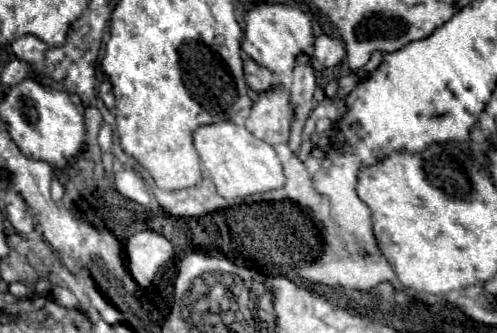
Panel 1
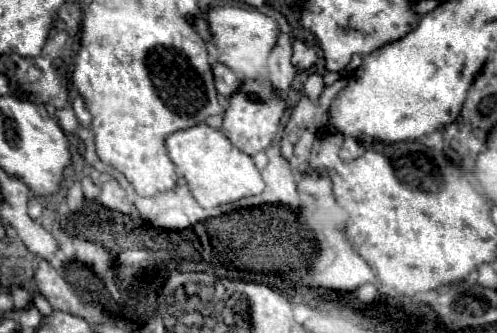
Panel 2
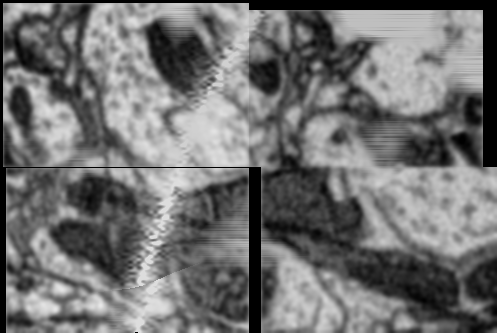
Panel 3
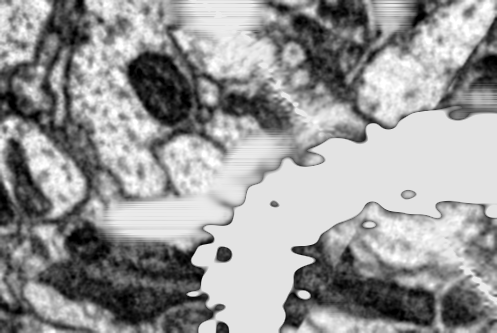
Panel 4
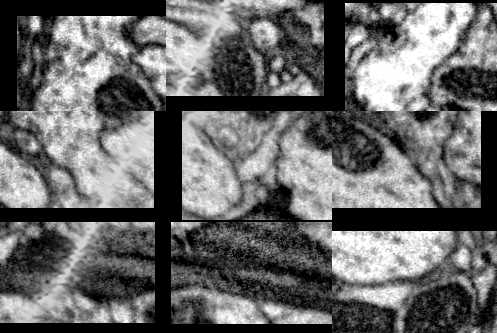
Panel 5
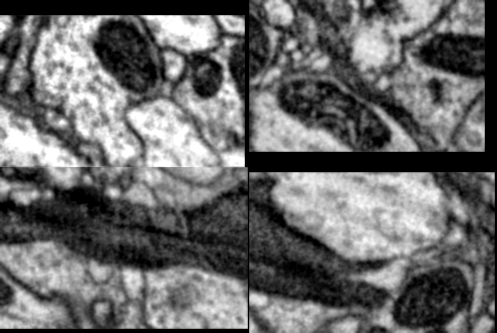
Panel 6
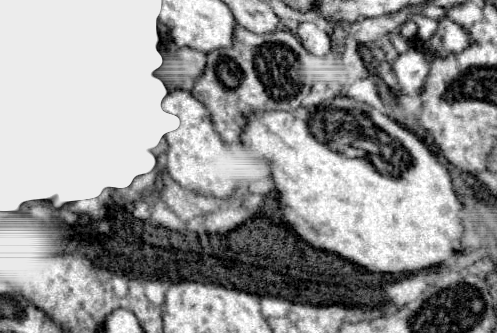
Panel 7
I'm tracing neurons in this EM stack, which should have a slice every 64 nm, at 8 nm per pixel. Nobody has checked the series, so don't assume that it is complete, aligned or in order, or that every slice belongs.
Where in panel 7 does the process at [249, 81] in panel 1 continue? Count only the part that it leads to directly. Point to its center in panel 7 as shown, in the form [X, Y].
[192, 62]

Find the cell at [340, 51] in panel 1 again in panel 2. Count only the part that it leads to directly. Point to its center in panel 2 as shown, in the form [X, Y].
[305, 57]

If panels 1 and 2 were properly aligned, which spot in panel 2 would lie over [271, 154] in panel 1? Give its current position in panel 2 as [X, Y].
[249, 161]

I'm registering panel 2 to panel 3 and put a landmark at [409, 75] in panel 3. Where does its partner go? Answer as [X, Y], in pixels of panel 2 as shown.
[412, 85]

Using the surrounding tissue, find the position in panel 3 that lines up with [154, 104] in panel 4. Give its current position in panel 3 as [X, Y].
[165, 64]

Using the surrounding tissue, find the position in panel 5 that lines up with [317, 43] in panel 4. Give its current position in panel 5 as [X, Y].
[284, 25]

